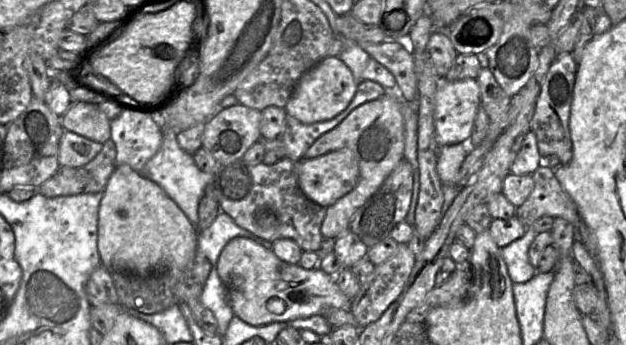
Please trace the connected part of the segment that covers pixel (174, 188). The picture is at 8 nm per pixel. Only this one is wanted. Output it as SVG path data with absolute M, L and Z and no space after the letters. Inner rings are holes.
M162 129L161 146L140 173L158 184L197 228L199 201L204 196L205 187L213 183L214 174L206 173L197 167L193 156L179 146L177 133L170 129Z

